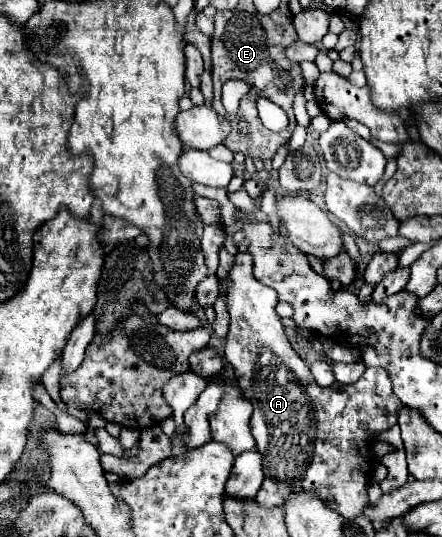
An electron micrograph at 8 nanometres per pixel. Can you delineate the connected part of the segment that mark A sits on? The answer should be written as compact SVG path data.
M237 253L235 263L229 271L227 287L227 311L229 311L229 333L225 345L225 359L235 369L243 395L253 403L251 431L259 453L263 455L265 481L255 495L255 501L263 507L281 507L289 493L315 491L329 509L337 511L347 519L355 519L367 505L367 481L373 471L373 441L379 431L385 431L397 423L397 409L401 407L399 397L391 389L391 379L381 367L369 367L363 377L353 385L335 383L321 387L315 383L305 361L293 351L285 337L281 317L275 313L275 291L259 283L253 275L253 263L249 253Z

